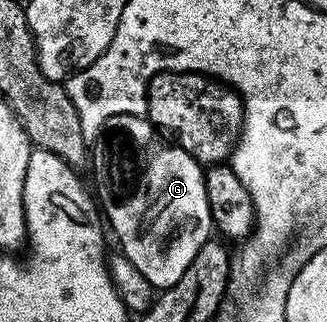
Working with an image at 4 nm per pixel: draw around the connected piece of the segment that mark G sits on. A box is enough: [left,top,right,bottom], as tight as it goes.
[107,146,214,291]

